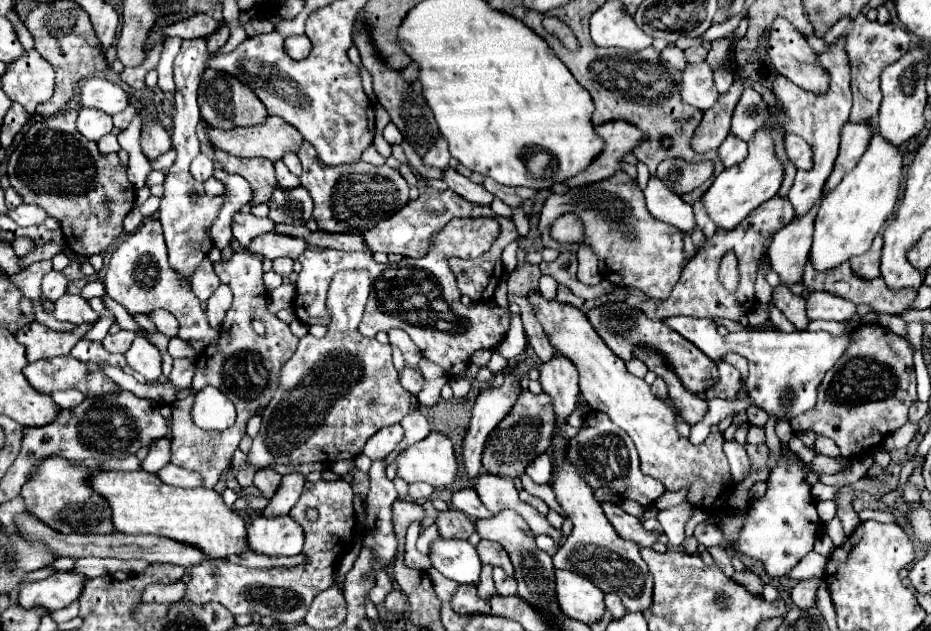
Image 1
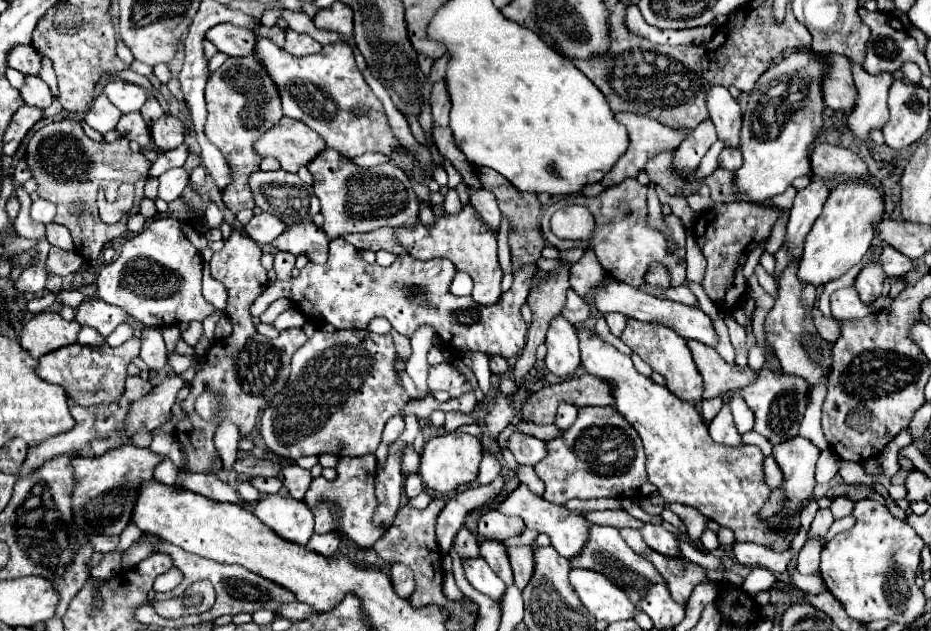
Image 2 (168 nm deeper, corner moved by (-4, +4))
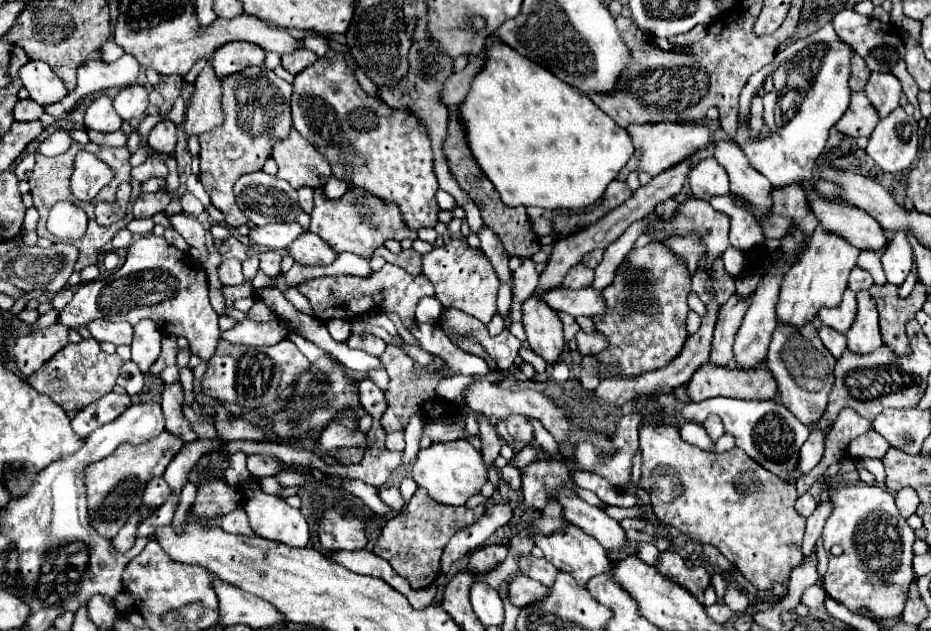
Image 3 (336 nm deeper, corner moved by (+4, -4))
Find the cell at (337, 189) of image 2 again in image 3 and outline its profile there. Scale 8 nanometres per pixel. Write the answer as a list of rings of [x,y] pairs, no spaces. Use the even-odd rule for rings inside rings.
[[[322,188],[314,190],[314,210],[312,210],[312,224],[310,232],[318,234],[322,240],[326,240],[336,252],[352,252],[362,258],[372,258],[374,250],[384,244],[386,238],[394,240],[416,240],[416,232],[410,230],[400,216],[400,210],[390,204],[382,202],[380,198],[372,196],[370,192],[364,192],[360,188],[350,188],[342,198],[328,200],[322,192]]]

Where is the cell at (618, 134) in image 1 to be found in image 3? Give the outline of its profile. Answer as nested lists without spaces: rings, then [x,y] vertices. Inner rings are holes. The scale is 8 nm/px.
[[[662,122],[662,124],[640,124],[640,126],[634,124],[634,126],[628,126],[626,130],[632,136],[634,146],[642,150],[640,170],[646,170],[650,176],[658,176],[658,174],[666,172],[668,168],[680,164],[682,160],[698,154],[712,142],[710,128],[704,122],[692,122],[692,124]]]

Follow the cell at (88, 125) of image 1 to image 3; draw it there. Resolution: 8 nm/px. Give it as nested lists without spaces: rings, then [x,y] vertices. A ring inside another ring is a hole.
[[[100,96],[88,106],[88,110],[84,114],[84,124],[86,124],[86,128],[98,130],[98,132],[116,132],[122,128],[124,120],[112,108],[112,98]]]

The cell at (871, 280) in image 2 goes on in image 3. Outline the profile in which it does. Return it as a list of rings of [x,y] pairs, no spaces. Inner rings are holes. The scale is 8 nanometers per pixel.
[[[868,290],[856,292],[858,296],[858,314],[852,328],[846,332],[848,350],[854,354],[868,354],[882,346],[880,328],[878,328],[878,310]]]

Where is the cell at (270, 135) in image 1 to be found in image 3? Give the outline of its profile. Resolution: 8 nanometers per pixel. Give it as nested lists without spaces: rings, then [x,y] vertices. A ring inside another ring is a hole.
[[[296,130],[286,140],[276,142],[272,158],[278,164],[278,178],[288,180],[296,190],[304,186],[322,188],[332,176],[328,160]]]

